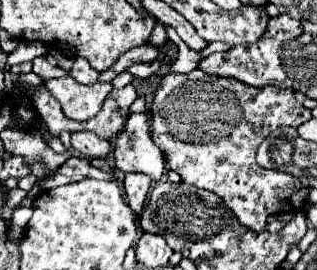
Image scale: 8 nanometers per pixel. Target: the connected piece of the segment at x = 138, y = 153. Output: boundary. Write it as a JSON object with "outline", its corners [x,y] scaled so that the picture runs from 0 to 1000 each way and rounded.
{"outline":[[[413,419],[388,493],[363,522],[363,619],[388,641],[457,641],[502,670],[521,633],[514,567],[476,522],[464,426]]]}

